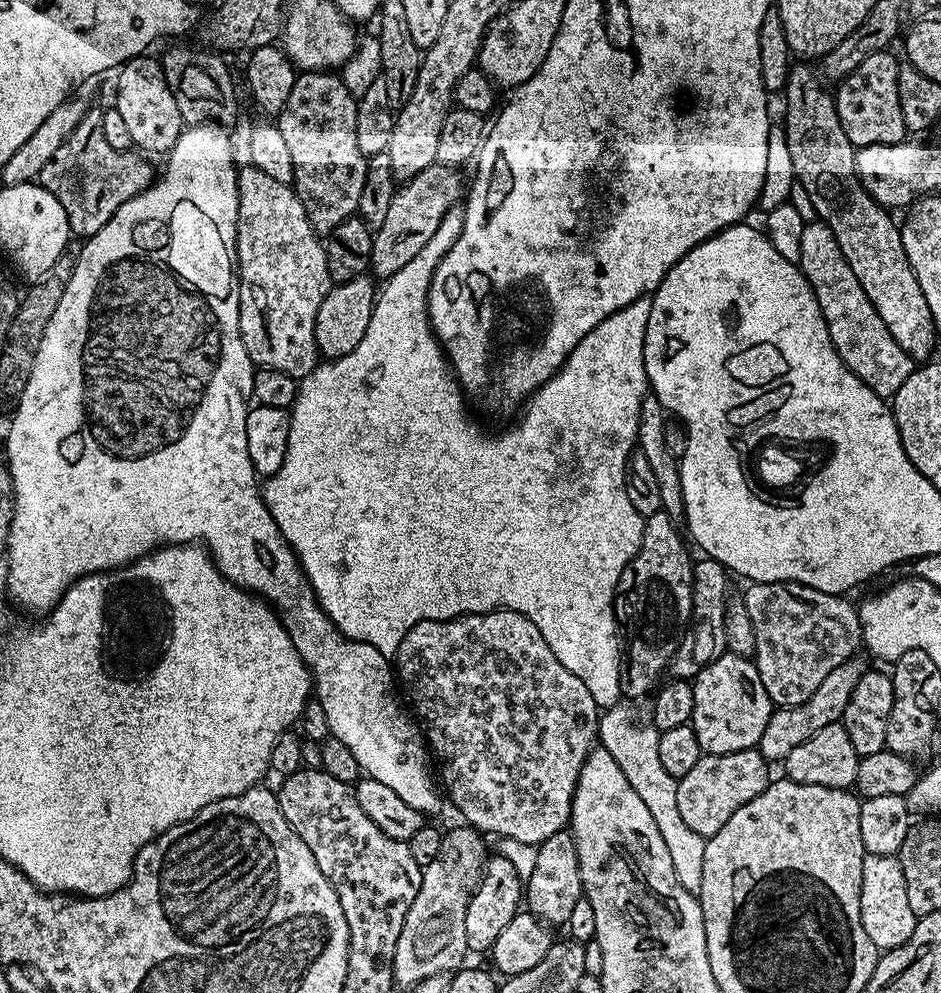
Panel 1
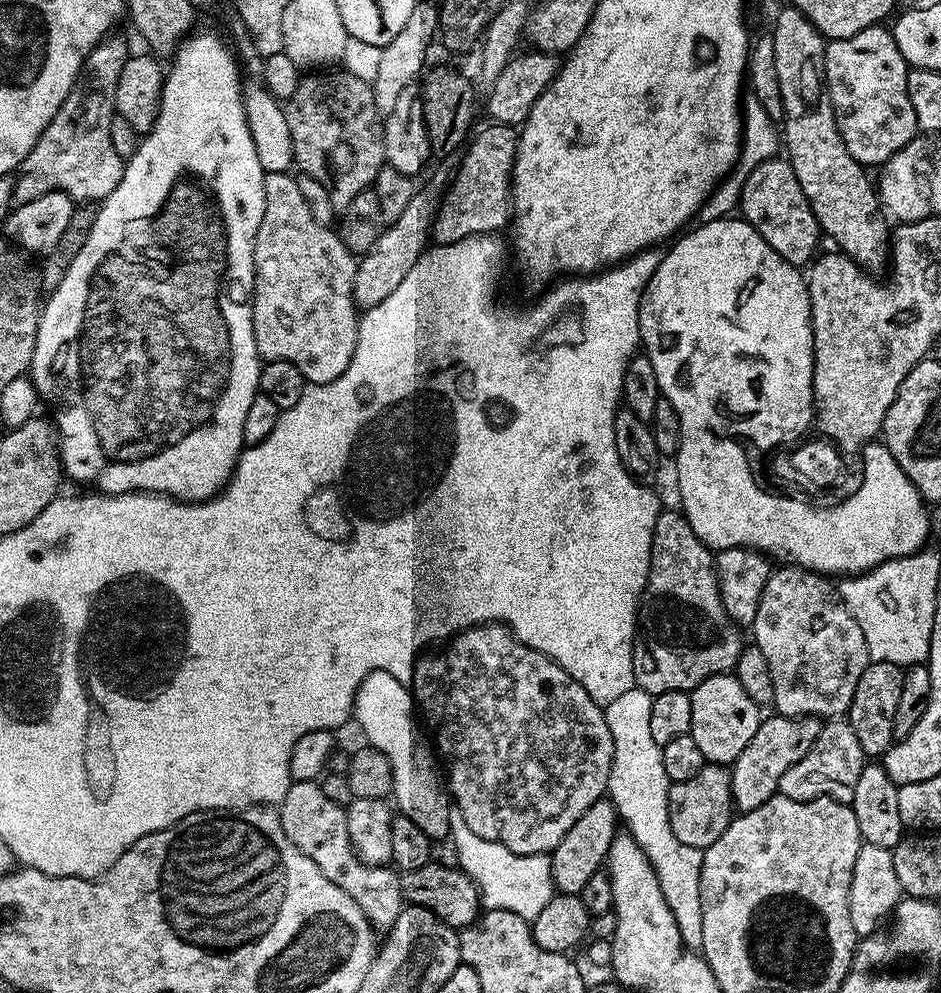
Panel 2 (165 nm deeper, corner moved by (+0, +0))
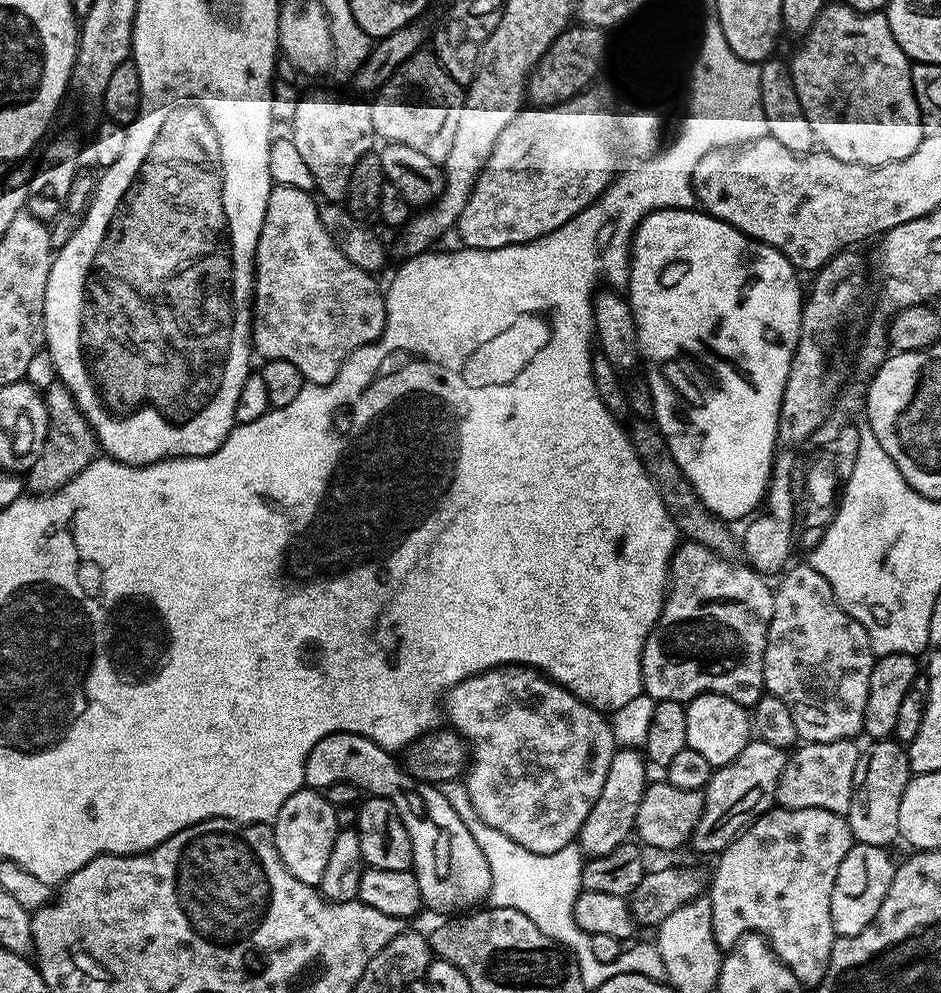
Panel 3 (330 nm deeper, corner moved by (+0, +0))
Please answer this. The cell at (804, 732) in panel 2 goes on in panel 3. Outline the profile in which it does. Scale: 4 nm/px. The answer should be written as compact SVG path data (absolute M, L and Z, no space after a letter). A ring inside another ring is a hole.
M752 738L742 754L738 754L738 758L734 758L729 764L719 765L708 779L707 786L702 789L704 809L692 835L691 847L696 847L700 852L719 854L759 816L771 812L776 804L778 778L782 778L782 770L786 770L788 758L789 753L785 749L770 746L770 742L762 742L759 738Z

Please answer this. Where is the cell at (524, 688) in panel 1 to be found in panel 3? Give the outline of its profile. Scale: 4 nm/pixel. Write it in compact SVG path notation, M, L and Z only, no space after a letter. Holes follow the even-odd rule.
M505 664L499 668L488 668L484 672L479 672L458 682L444 693L442 712L446 720L448 716L447 723L452 731L457 732L470 749L470 759L462 783L470 796L470 802L474 806L478 818L482 818L482 822L486 822L486 826L490 826L494 830L502 830L502 834L506 834L506 838L514 838L514 842L518 842L518 846L543 856L569 847L579 837L582 822L586 822L586 814L590 814L590 806L594 806L594 802L598 802L598 794L602 794L602 785L606 783L610 762L618 749L616 740L612 737L612 725L601 713L586 702L582 702L570 690L549 680L543 672L537 672L534 668L525 668L522 664Z

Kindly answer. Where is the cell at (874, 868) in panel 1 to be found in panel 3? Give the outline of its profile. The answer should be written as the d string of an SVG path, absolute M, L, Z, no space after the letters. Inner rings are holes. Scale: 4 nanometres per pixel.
M853 843L846 858L842 858L838 878L834 878L834 891L830 894L830 922L837 936L862 934L862 930L874 922L874 914L878 914L882 902L886 902L890 894L890 882L894 882L897 870L888 854L888 848Z

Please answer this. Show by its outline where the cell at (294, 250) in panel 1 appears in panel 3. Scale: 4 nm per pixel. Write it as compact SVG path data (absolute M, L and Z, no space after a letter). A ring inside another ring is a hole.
M273 184L270 190L270 198L266 202L266 214L262 218L262 230L258 238L256 247L256 258L254 261L254 315L252 318L252 330L250 333L250 344L260 358L264 360L281 360L282 362L294 362L298 370L302 370L305 381L310 384L328 384L340 373L340 368L348 360L348 356L356 348L361 348L367 344L374 344L380 335L384 332L386 326L386 306L384 305L385 293L382 291L380 284L373 273L360 269L350 262L345 254L339 250L334 239L330 238L322 219L319 217L320 209L317 202L312 201L314 198L312 192L298 190L294 186L282 186Z

